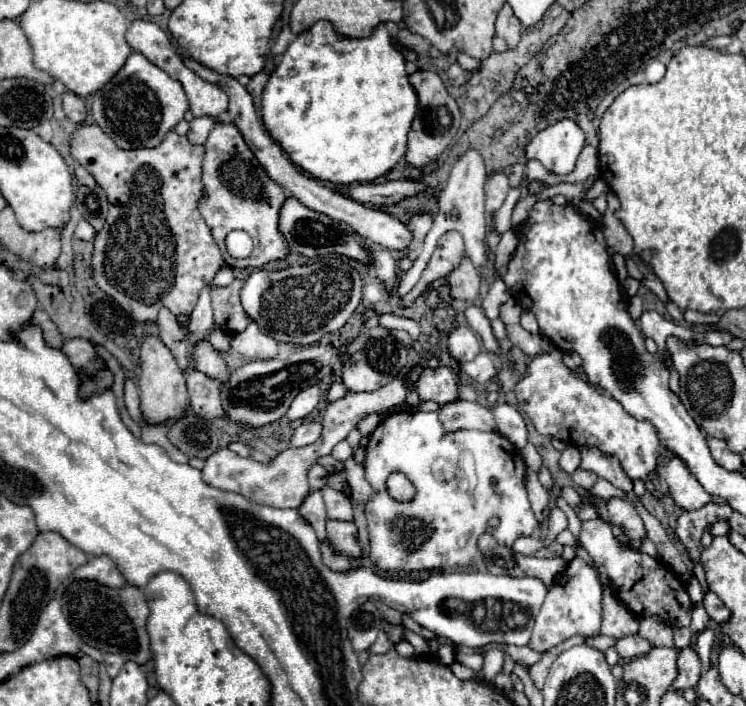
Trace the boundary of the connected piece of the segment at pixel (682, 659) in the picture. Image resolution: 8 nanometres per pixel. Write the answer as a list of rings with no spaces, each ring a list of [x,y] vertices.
[[[693,647],[679,649],[677,657],[677,679],[673,681],[675,689],[687,689],[695,687],[695,681],[701,673],[701,659]]]

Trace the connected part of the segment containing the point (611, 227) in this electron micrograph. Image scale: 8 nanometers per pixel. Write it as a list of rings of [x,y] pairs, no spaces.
[[[607,191],[607,201],[609,201],[609,207],[607,207],[605,215],[601,217],[607,245],[609,245],[609,249],[613,253],[619,253],[623,257],[633,257],[635,255],[635,251],[633,251],[633,237],[629,235],[625,225],[615,215],[615,211],[619,209],[621,203],[619,203],[619,199],[617,199],[617,195],[613,191]]]

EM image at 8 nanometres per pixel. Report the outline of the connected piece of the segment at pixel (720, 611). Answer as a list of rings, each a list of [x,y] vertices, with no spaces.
[[[707,591],[703,595],[703,607],[705,607],[707,615],[717,623],[723,623],[729,617],[729,609],[721,603],[721,599],[713,591]]]

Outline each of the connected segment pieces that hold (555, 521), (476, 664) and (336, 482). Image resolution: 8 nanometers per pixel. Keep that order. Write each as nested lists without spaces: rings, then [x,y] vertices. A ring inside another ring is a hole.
[[[553,507],[549,511],[549,535],[547,537],[555,539],[557,533],[563,531],[563,529],[565,529],[565,515],[563,515],[563,511],[559,507]]]
[[[455,653],[455,659],[457,659],[461,665],[471,667],[473,671],[479,671],[479,669],[481,669],[481,665],[483,665],[483,657],[481,657],[481,655],[465,655],[465,653]]]
[[[335,471],[335,473],[329,473],[327,477],[327,485],[337,489],[337,491],[345,491],[347,489],[347,475],[345,471]]]

